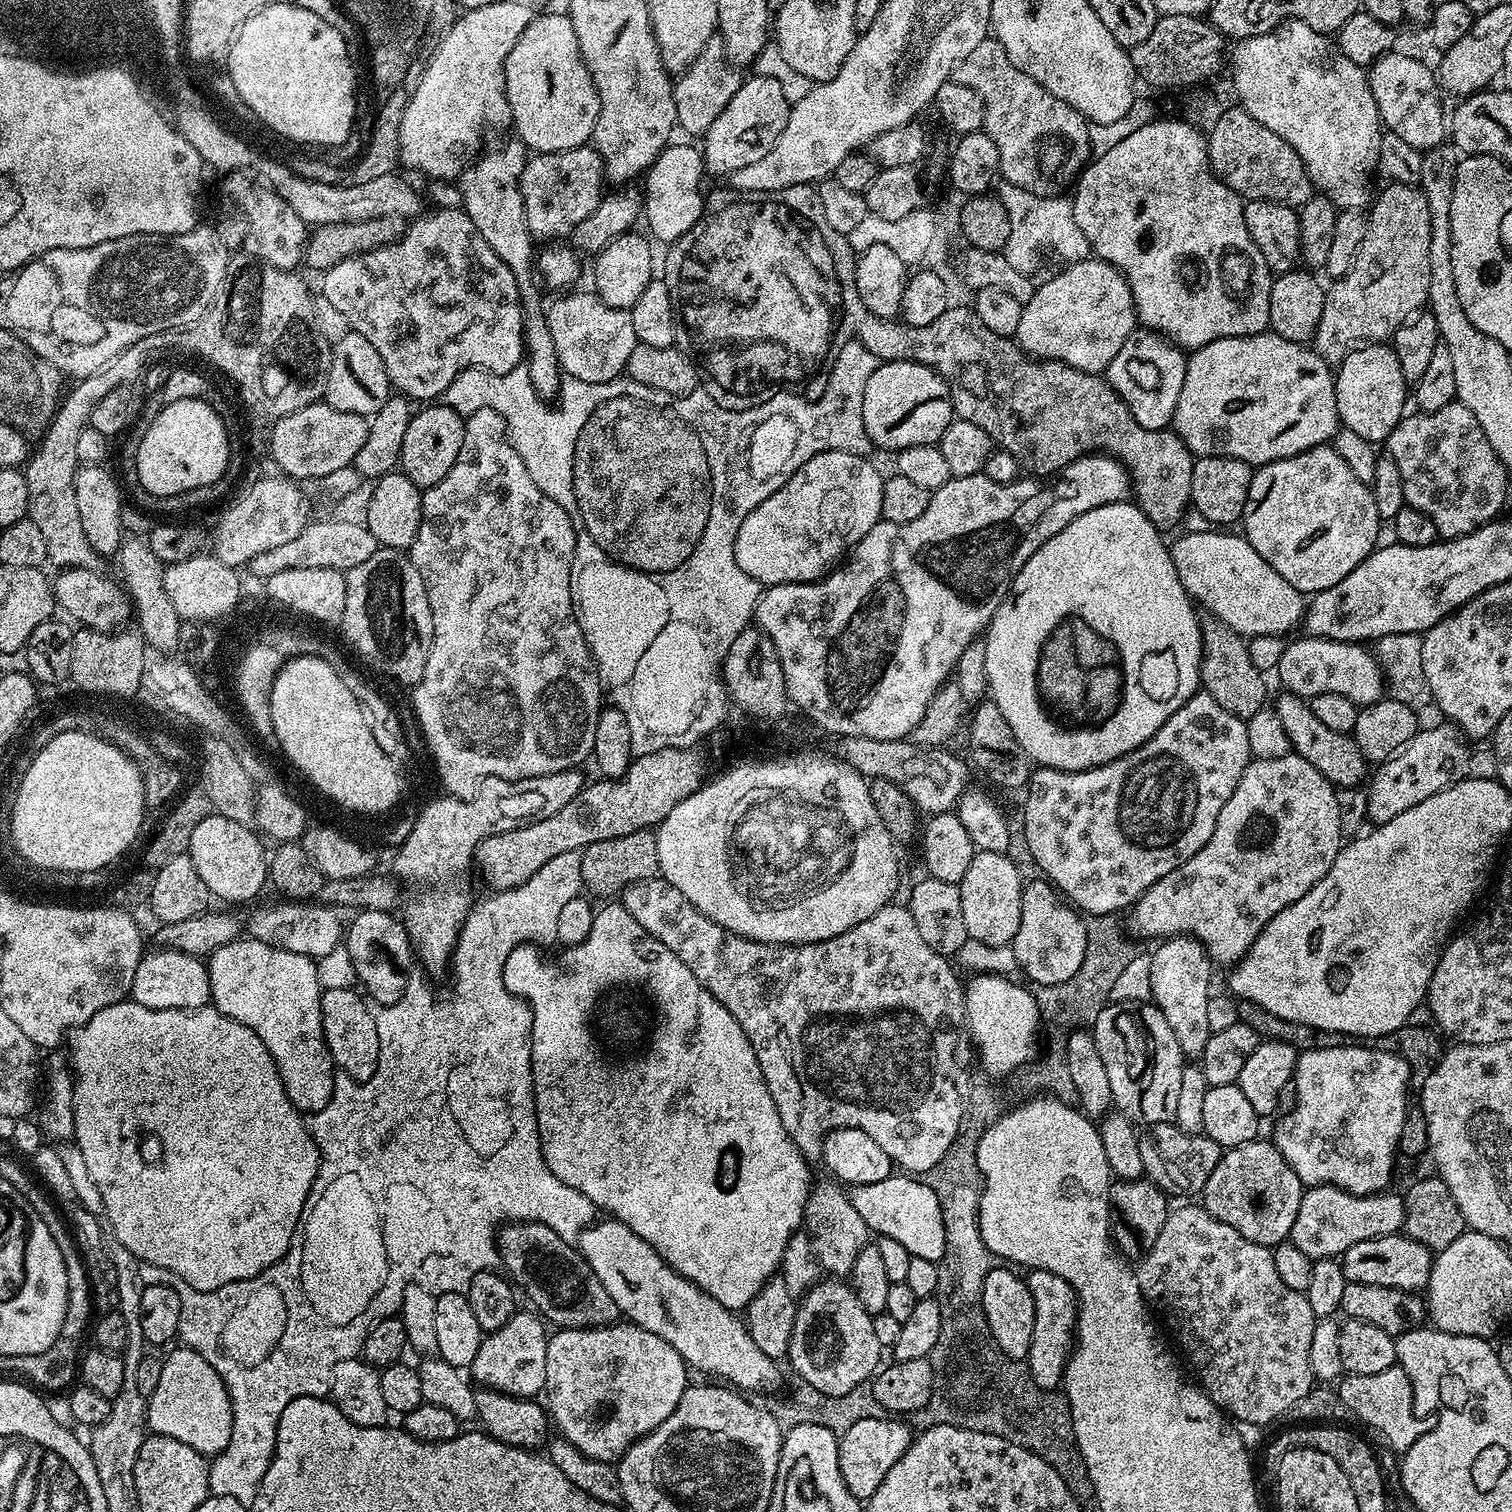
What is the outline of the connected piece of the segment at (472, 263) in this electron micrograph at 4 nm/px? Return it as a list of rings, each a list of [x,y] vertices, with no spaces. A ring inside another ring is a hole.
[[[459,207],[440,208],[437,212],[432,212],[429,216],[426,215],[416,216],[409,223],[404,237],[398,243],[340,260],[322,276],[322,280],[324,280],[323,299],[342,316],[344,324],[351,331],[362,334],[362,338],[366,338],[366,342],[370,342],[374,346],[374,350],[378,350],[378,358],[382,358],[382,362],[386,366],[386,374],[391,387],[397,393],[403,394],[413,401],[424,400],[420,402],[432,402],[443,397],[446,386],[450,386],[450,382],[454,382],[454,378],[458,378],[460,373],[465,372],[467,368],[483,368],[486,372],[497,374],[509,372],[521,367],[526,356],[524,346],[526,309],[520,298],[518,282],[514,278],[510,266],[506,266],[506,262],[502,262],[502,258],[498,258],[498,254],[494,254],[494,250],[490,250],[486,238],[482,238],[482,234],[478,230],[478,226],[474,226],[474,222],[470,222],[470,218]]]

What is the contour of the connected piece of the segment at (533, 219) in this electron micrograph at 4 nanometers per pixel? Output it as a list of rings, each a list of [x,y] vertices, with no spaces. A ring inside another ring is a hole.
[[[591,143],[561,152],[529,155],[520,175],[520,193],[533,241],[556,242],[559,236],[567,237],[587,216],[594,214],[605,191],[604,184],[604,163]]]

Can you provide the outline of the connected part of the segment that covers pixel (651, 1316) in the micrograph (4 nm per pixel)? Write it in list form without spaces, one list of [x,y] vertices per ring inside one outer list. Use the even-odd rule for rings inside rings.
[[[604,1218],[604,1221],[602,1220],[603,1219],[593,1223],[591,1228],[587,1228],[586,1231],[581,1234],[578,1241],[578,1252],[594,1270],[594,1274],[598,1274],[598,1282],[602,1282],[602,1286],[606,1286],[606,1290],[610,1293],[610,1298],[614,1298],[614,1302],[618,1306],[621,1317],[627,1318],[633,1324],[637,1324],[639,1328],[650,1330],[650,1334],[658,1334],[661,1336],[666,1343],[670,1346],[674,1346],[674,1350],[678,1350],[678,1354],[682,1357],[685,1364],[688,1365],[689,1369],[696,1371],[697,1368],[700,1372],[709,1372],[712,1376],[721,1376],[721,1378],[724,1379],[721,1381],[727,1382],[733,1389],[739,1390],[741,1393],[752,1394],[748,1392],[772,1392],[779,1386],[781,1365],[777,1363],[777,1361],[771,1360],[766,1354],[762,1354],[762,1350],[758,1350],[758,1346],[754,1346],[754,1338],[750,1338],[745,1321],[741,1319],[741,1317],[739,1320],[739,1318],[736,1317],[739,1315],[737,1315],[735,1311],[723,1308],[716,1299],[712,1296],[707,1296],[702,1289],[689,1282],[686,1277],[679,1276],[679,1274],[676,1273],[645,1240],[638,1238],[638,1234],[634,1234],[630,1231],[625,1224],[619,1224],[617,1220],[611,1218]]]

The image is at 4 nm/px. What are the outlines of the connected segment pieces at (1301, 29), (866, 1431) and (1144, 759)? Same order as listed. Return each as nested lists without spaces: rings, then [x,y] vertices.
[[[1285,20],[1282,24],[1277,24],[1276,27],[1271,28],[1269,32],[1266,34],[1258,34],[1257,36],[1251,36],[1250,38],[1246,38],[1245,40],[1237,40],[1235,41],[1233,50],[1230,52],[1230,64],[1232,60],[1232,88],[1236,91],[1236,96],[1238,99],[1239,107],[1246,109],[1246,111],[1250,114],[1250,118],[1254,118],[1258,122],[1262,122],[1262,126],[1266,126],[1266,130],[1274,130],[1274,134],[1278,134],[1278,138],[1282,138],[1285,142],[1292,147],[1293,150],[1298,154],[1298,158],[1302,158],[1302,162],[1304,163],[1304,169],[1308,172],[1308,177],[1312,179],[1313,189],[1319,195],[1325,196],[1328,200],[1332,201],[1333,204],[1336,205],[1337,209],[1343,210],[1346,208],[1354,208],[1357,210],[1364,210],[1369,207],[1370,204],[1370,195],[1368,196],[1368,191],[1372,188],[1372,176],[1374,180],[1374,173],[1376,172],[1376,163],[1378,162],[1378,146],[1380,145],[1380,138],[1382,135],[1382,125],[1380,122],[1380,115],[1378,114],[1378,108],[1376,103],[1372,98],[1372,92],[1369,90],[1368,86],[1368,73],[1365,71],[1363,67],[1359,64],[1355,64],[1354,62],[1350,62],[1350,58],[1346,58],[1346,54],[1342,54],[1342,50],[1340,49],[1340,45],[1336,43],[1335,39],[1331,35],[1325,34],[1323,32],[1316,32],[1310,26],[1306,26],[1306,22],[1302,22],[1301,20]]]
[[[873,1414],[866,1418],[862,1418],[861,1421],[854,1422],[854,1426],[845,1432],[839,1433],[838,1439],[840,1445],[838,1446],[838,1470],[842,1470],[842,1482],[846,1482],[846,1490],[850,1490],[850,1494],[854,1494],[856,1499],[861,1502],[866,1502],[874,1494],[874,1490],[878,1490],[878,1486],[882,1486],[882,1478],[886,1478],[886,1474],[890,1474],[890,1466],[894,1466],[894,1462],[898,1462],[898,1458],[902,1458],[902,1454],[906,1454],[906,1450],[911,1446],[914,1439],[914,1432],[911,1432],[906,1425],[903,1424],[903,1419],[900,1418],[885,1418],[883,1415]]]
[[[1197,690],[1181,708],[1174,714],[1170,714],[1170,718],[1166,718],[1164,725],[1145,744],[1138,746],[1130,754],[1126,754],[1114,762],[1103,764],[1097,768],[1088,768],[1084,772],[1063,772],[1057,768],[1037,767],[1026,785],[1028,801],[1024,804],[1024,840],[1028,843],[1028,852],[1032,855],[1033,862],[1045,872],[1041,873],[1081,913],[1093,916],[1108,913],[1120,914],[1123,908],[1124,911],[1131,909],[1132,905],[1136,903],[1136,899],[1154,882],[1158,882],[1166,874],[1170,874],[1175,868],[1182,866],[1190,858],[1194,858],[1194,854],[1198,854],[1198,850],[1202,850],[1202,846],[1206,846],[1210,834],[1214,834],[1214,826],[1218,822],[1218,814],[1222,814],[1222,806],[1226,806],[1230,794],[1234,794],[1234,790],[1251,759],[1253,759],[1253,755],[1250,750],[1247,723],[1234,714],[1230,714],[1230,710],[1222,710],[1222,706],[1218,706],[1218,702],[1214,702],[1214,698],[1210,698],[1208,692]]]

